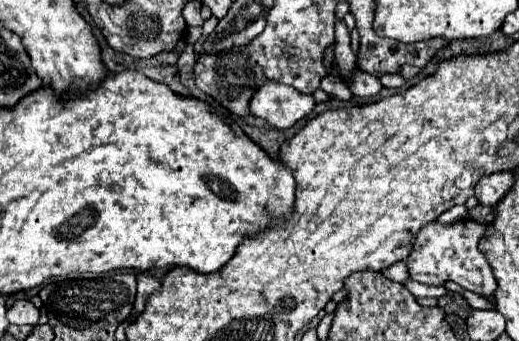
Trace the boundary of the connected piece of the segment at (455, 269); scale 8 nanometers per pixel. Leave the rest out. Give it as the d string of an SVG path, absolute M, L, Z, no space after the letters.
M462 219L450 225L440 225L436 221L428 223L418 231L412 251L406 259L410 277L426 285L444 285L444 281L454 281L468 291L474 291L482 297L490 297L498 285L488 259L478 249L478 243L484 237L484 233L486 225L472 219Z

